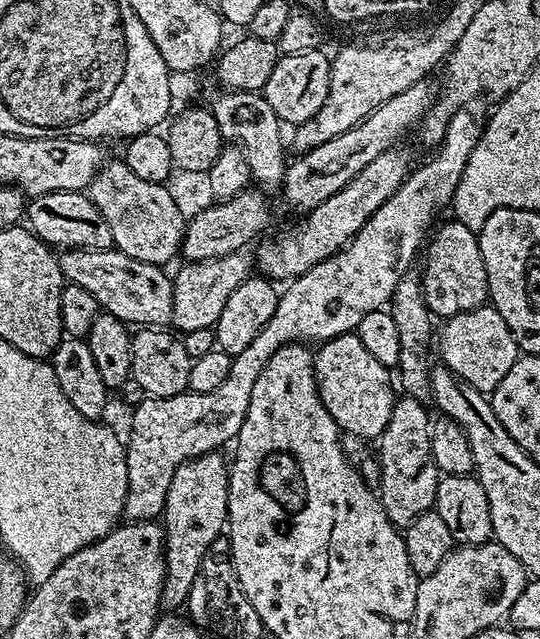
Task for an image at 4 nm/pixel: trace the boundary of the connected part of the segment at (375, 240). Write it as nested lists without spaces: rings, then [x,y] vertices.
[[[467,107],[455,111],[446,125],[441,145],[437,146],[435,153],[438,154],[427,165],[411,168],[401,187],[371,215],[364,227],[360,227],[349,245],[293,278],[281,290],[272,319],[264,323],[264,331],[260,331],[244,351],[233,354],[228,379],[224,379],[216,391],[141,398],[143,401],[130,417],[130,438],[127,436],[124,441],[128,491],[122,517],[127,522],[161,518],[168,483],[172,483],[172,475],[176,475],[180,466],[193,457],[221,450],[225,441],[233,442],[237,438],[248,415],[248,403],[252,403],[252,387],[256,387],[260,371],[264,371],[268,359],[272,359],[280,347],[310,341],[321,343],[353,333],[368,311],[389,306],[400,279],[411,272],[413,265],[410,264],[417,253],[419,256],[428,230],[435,224],[434,212],[438,205],[449,206],[453,202],[460,175],[480,139],[484,121],[472,110]]]

